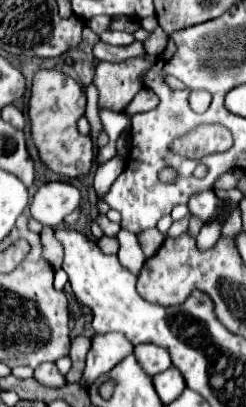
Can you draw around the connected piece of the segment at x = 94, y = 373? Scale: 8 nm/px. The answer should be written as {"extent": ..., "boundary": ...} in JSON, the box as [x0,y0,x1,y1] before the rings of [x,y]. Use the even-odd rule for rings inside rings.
{"extent":[82,335,132,387],"boundary":[[[94,335],[90,353],[86,357],[86,369],[82,375],[82,387],[90,387],[100,375],[106,375],[124,355],[132,353],[132,343],[124,339],[124,335]]]}

